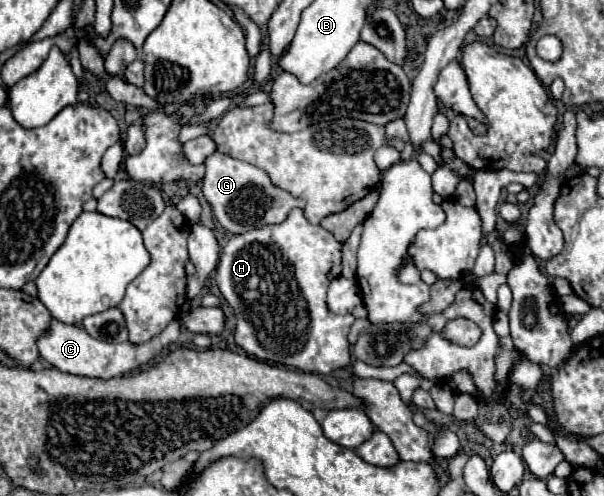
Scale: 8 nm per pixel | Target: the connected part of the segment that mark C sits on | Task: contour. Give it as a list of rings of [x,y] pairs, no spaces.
[[[174,318],[166,326],[166,330],[162,330],[162,334],[150,338],[150,342],[144,342],[144,344],[132,344],[132,342],[112,344],[112,342],[94,340],[84,328],[52,320],[48,332],[38,340],[38,350],[40,350],[40,356],[46,362],[50,362],[54,368],[58,368],[60,372],[68,372],[68,374],[76,374],[76,376],[88,376],[88,378],[110,380],[110,378],[118,378],[118,376],[130,374],[130,372],[138,370],[140,366],[148,364],[168,344],[172,344],[174,340],[178,340],[180,328],[182,328],[180,318]]]

